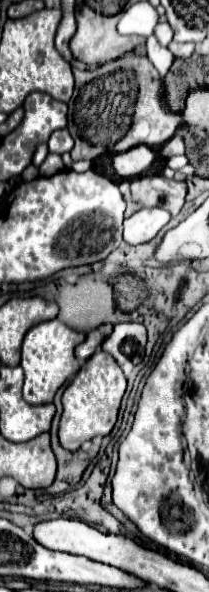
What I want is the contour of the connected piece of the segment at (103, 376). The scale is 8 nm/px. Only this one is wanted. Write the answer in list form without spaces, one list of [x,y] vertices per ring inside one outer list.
[[[97,351],[91,355],[85,365],[77,371],[75,379],[67,385],[63,393],[63,415],[59,423],[59,441],[63,447],[69,451],[75,451],[81,447],[83,441],[89,441],[97,435],[109,435],[115,421],[117,421],[117,411],[121,397],[125,393],[127,381],[121,371],[121,367],[107,355],[105,351]]]

